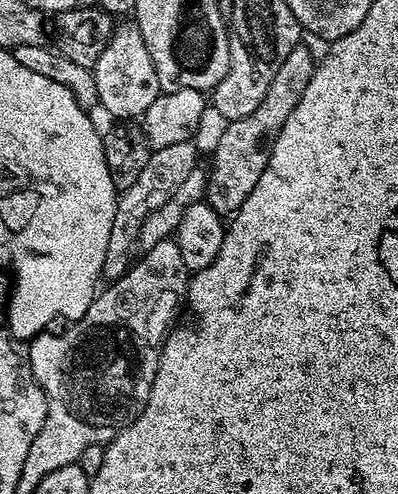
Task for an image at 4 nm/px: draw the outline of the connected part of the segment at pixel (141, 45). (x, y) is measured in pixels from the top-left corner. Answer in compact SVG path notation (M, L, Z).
M124 21L128 23L124 23L115 28L112 32L111 38L108 39L108 43L102 49L102 57L98 57L98 61L94 66L92 66L92 75L94 77L94 84L97 86L97 97L99 99L99 106L101 108L105 107L106 110L109 111L110 114L113 115L113 120L116 121L136 121L139 120L145 113L146 109L150 109L150 105L154 105L154 101L162 94L162 88L160 82L158 81L158 69L154 69L154 60L150 57L150 49L146 49L146 41L142 39L142 29L138 29L138 25L135 21Z

